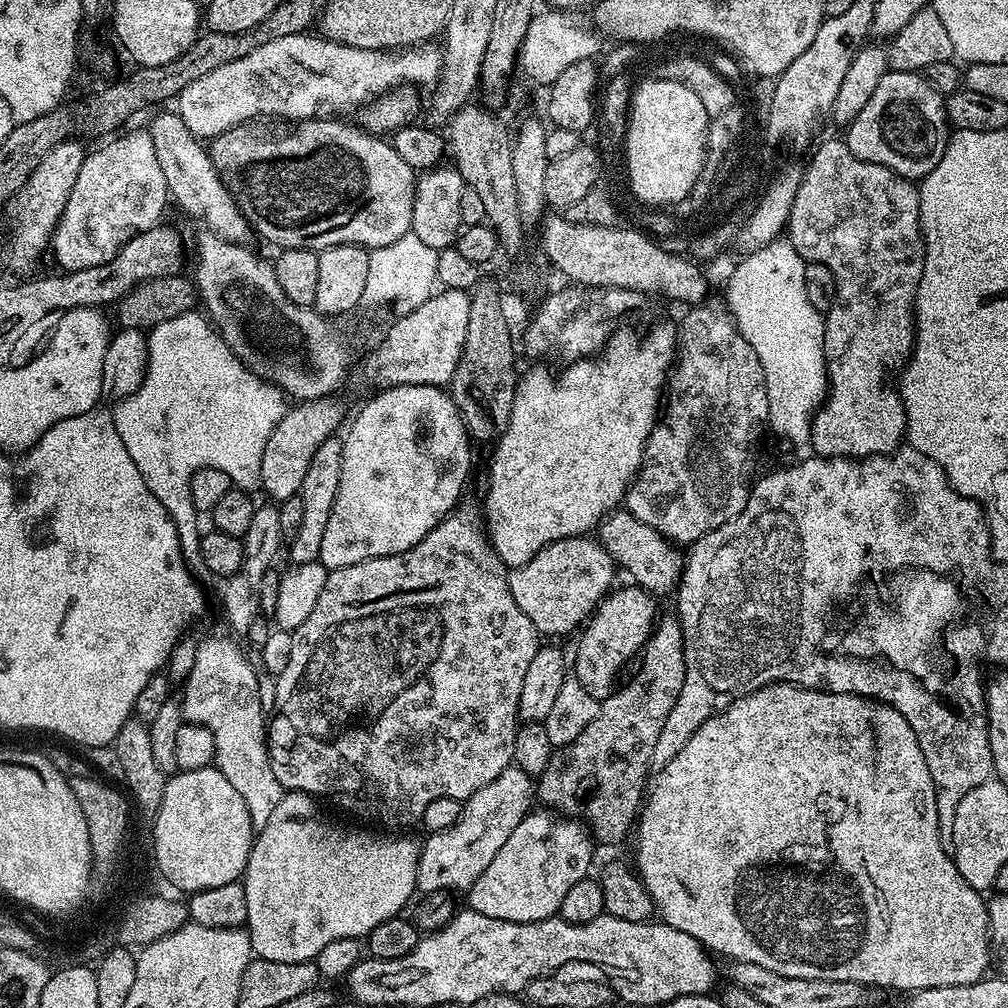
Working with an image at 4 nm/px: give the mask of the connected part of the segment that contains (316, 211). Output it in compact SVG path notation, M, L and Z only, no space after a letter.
M313 118L301 120L295 125L296 128L289 136L284 136L281 140L271 140L264 136L259 140L260 132L256 126L241 126L231 128L224 132L210 144L210 155L214 164L214 170L222 178L222 182L228 188L228 192L234 198L234 202L240 208L240 212L248 219L249 225L256 228L272 244L277 244L277 249L286 248L311 248L313 252L319 254L332 247L342 247L344 245L356 245L360 248L373 250L384 246L390 246L397 242L403 235L411 233L412 211L414 210L414 194L416 193L417 169L412 168L398 154L398 150L392 148L387 139L374 136L370 132L364 131L359 126L351 128L348 124L343 124L340 118Z

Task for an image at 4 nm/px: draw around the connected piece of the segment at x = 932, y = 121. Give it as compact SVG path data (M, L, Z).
M889 70L875 87L866 106L862 107L862 112L847 126L846 133L848 149L858 158L874 162L878 166L886 166L907 180L919 181L926 174L930 174L934 166L938 166L948 145L950 125L945 112L945 97L936 92L923 75Z

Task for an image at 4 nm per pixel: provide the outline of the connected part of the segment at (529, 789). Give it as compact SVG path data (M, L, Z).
M509 766L482 790L478 790L469 800L463 801L458 822L450 830L433 832L423 841L416 875L416 887L424 894L467 893L469 888L482 878L482 870L494 862L494 854L502 850L506 838L514 834L514 826L533 811L538 788L533 777L522 769Z

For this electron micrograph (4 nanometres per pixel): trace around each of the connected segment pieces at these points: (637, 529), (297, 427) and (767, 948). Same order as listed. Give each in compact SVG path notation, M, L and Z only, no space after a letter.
M626 510L609 512L600 521L599 532L598 543L604 547L606 554L610 554L613 565L617 569L625 568L636 579L633 581L645 592L660 597L668 591L671 593L679 585L680 578L684 575L685 553L661 532L638 522L638 518L634 518Z
M332 398L323 400L303 400L291 405L285 411L282 422L274 428L274 434L266 442L266 450L262 452L262 470L259 487L269 501L281 502L299 497L300 487L306 479L306 466L310 466L310 458L326 438L337 435L340 423L343 425L344 408Z
M767 684L754 690L748 696L738 698L730 707L722 709L718 715L711 716L705 724L698 726L698 730L694 730L694 734L690 738L690 742L686 742L686 746L682 746L682 750L678 750L678 754L674 754L674 758L670 758L670 762L666 762L666 766L659 769L655 776L647 789L646 799L643 801L642 811L638 817L638 827L634 832L634 837L636 836L634 868L639 878L643 880L655 911L658 916L660 914L659 919L663 923L674 926L674 930L682 930L682 934L690 934L690 938L703 944L709 953L715 954L717 957L729 956L729 961L732 962L737 960L754 962L754 966L762 966L766 970L774 970L774 974L782 974L790 978L838 978L838 982L862 982L881 990L897 988L898 991L904 992L903 994L920 992L923 988L966 986L985 979L987 972L984 971L988 968L988 960L990 964L988 906L985 897L976 892L974 886L970 886L966 882L966 878L962 878L962 874L958 874L956 861L942 850L942 842L938 834L938 806L936 805L934 779L930 776L930 767L926 766L926 758L923 757L916 732L912 728L912 720L899 707L888 702L873 703L871 699L856 696L854 693L821 692L815 688L800 688L796 684Z

